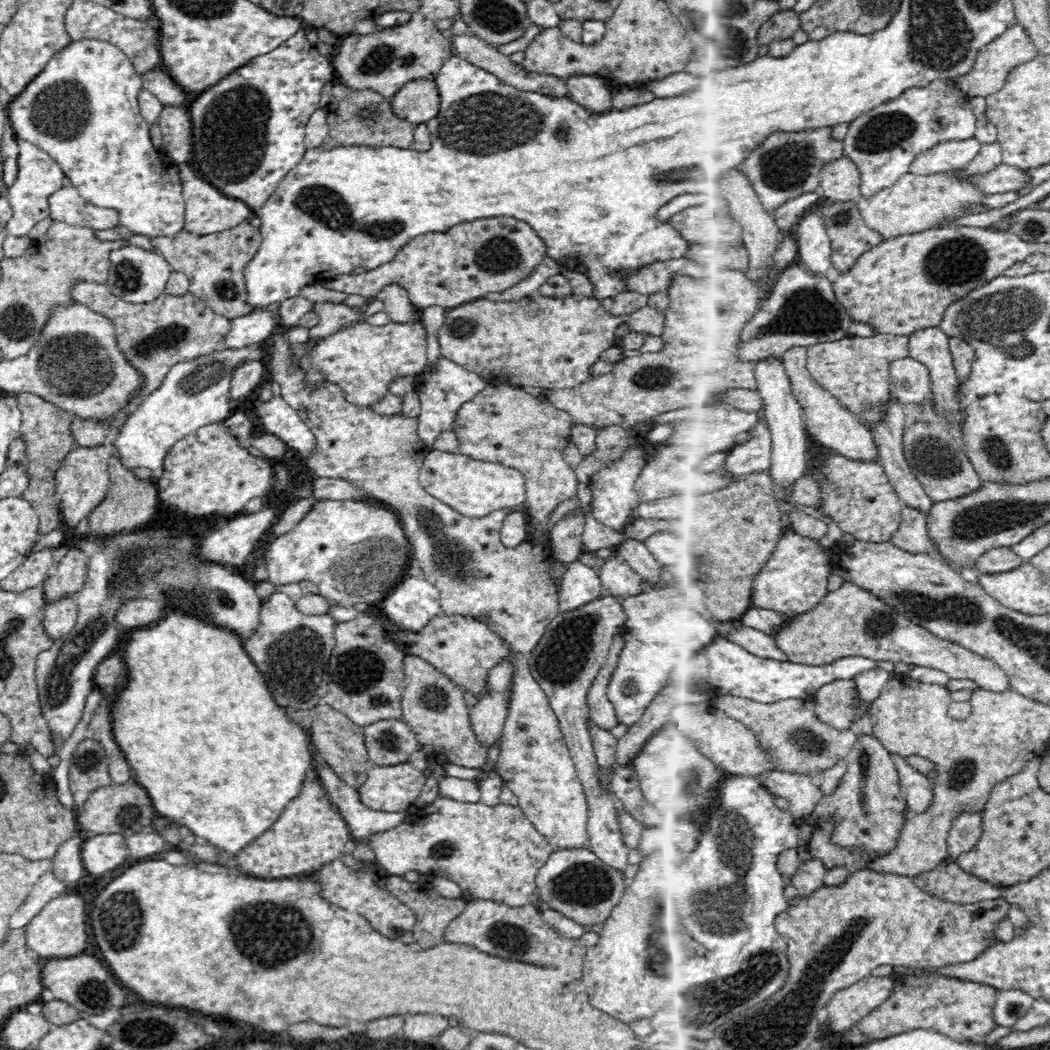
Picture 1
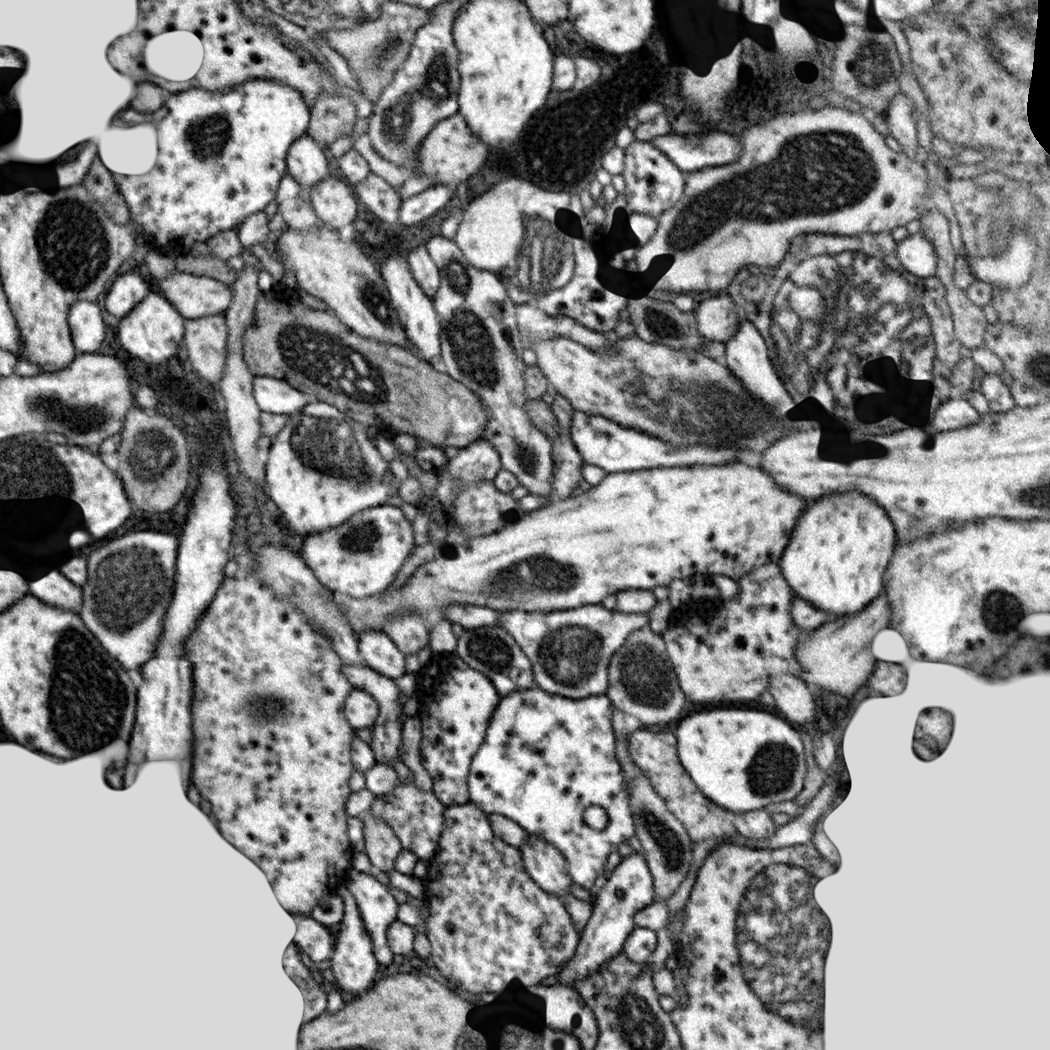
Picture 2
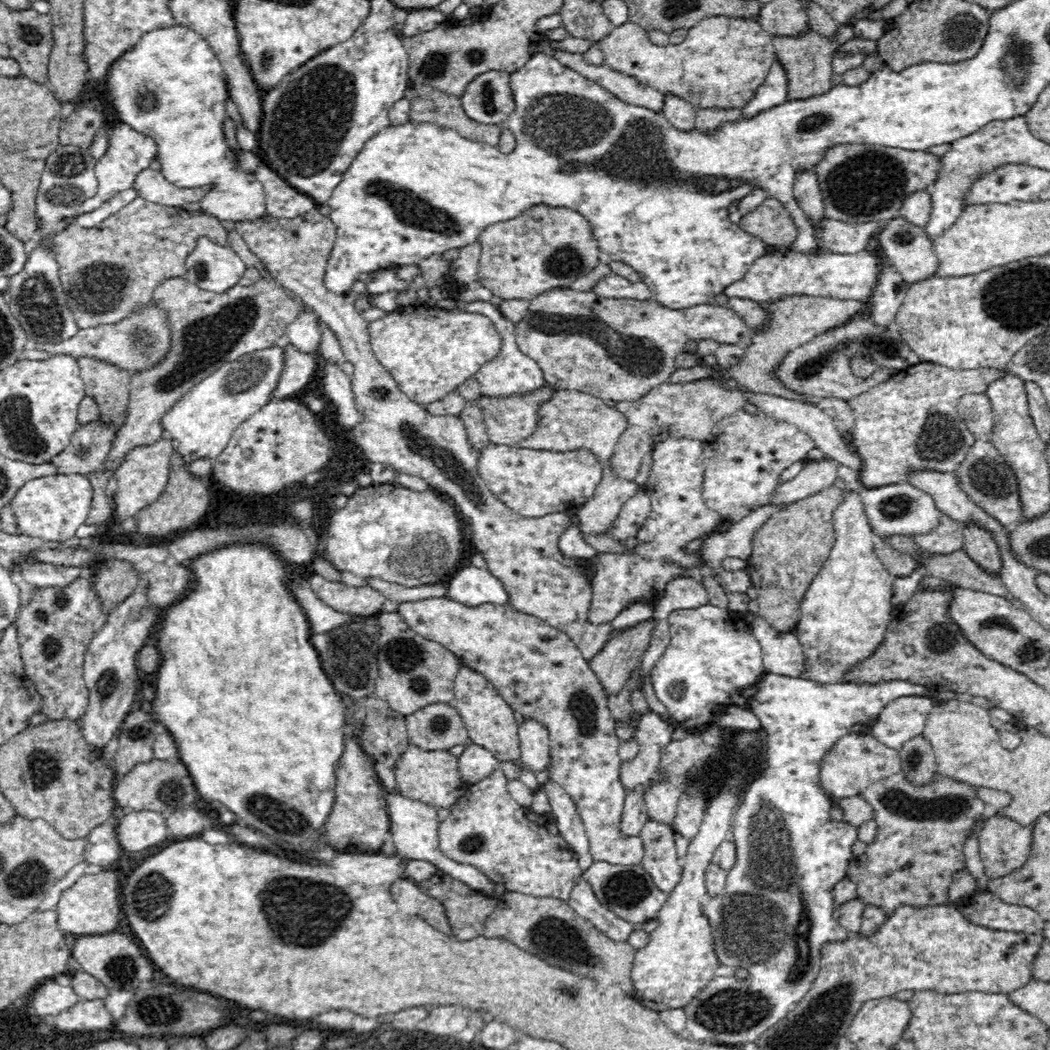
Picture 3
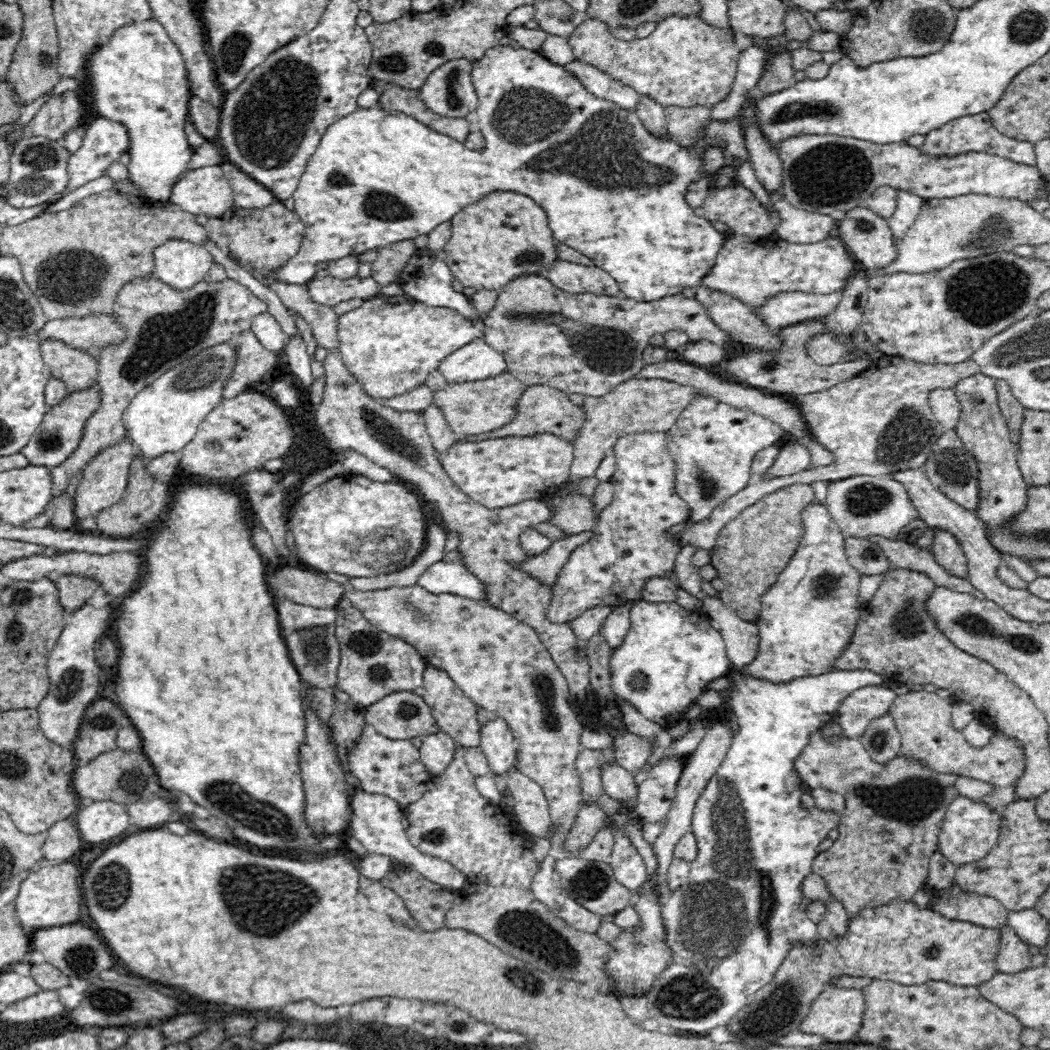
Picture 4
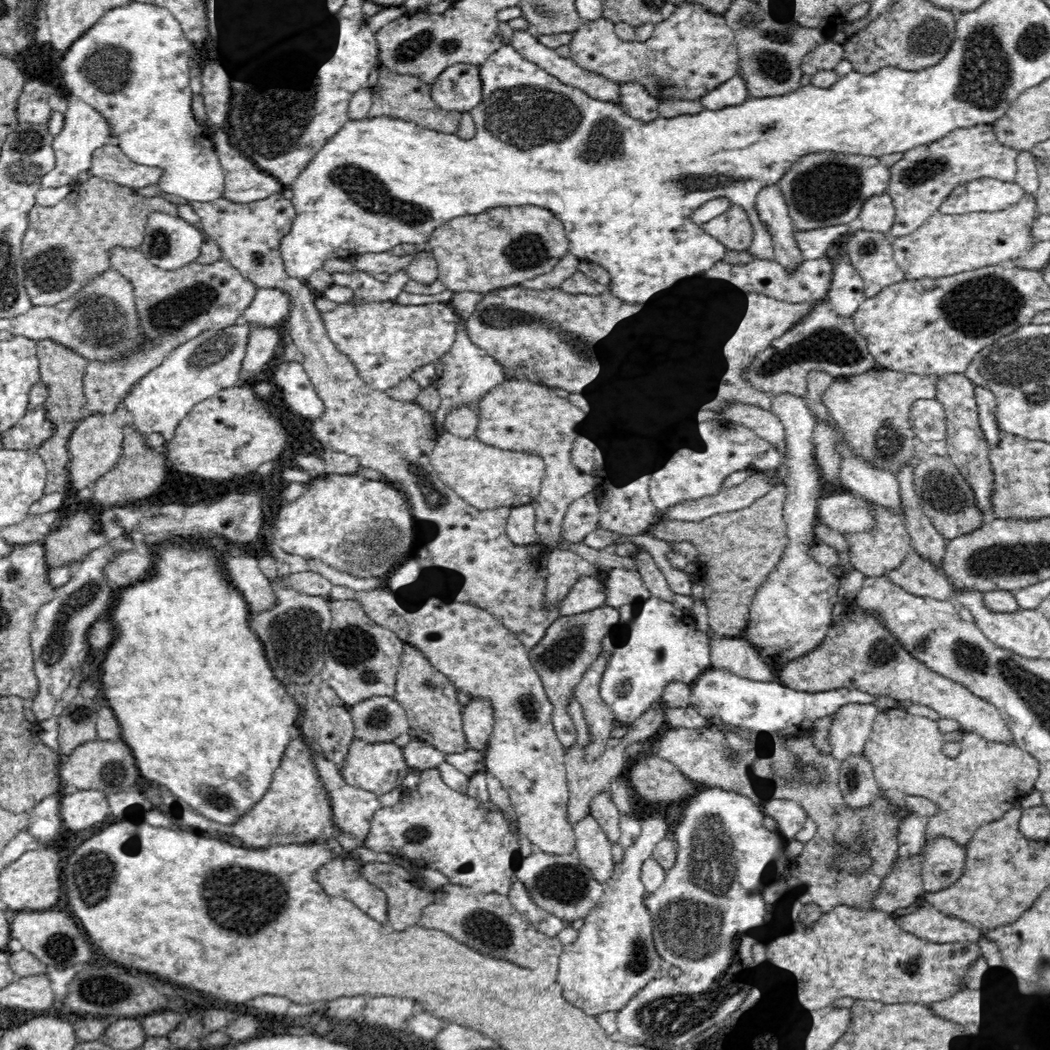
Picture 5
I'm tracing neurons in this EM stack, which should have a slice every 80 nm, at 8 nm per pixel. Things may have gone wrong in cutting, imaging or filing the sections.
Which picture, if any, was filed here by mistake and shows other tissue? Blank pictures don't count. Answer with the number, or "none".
2

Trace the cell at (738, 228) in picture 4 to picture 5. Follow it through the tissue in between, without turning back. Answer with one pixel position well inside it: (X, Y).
(734, 229)

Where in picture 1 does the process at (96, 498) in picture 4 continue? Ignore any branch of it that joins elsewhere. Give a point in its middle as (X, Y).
(82, 482)

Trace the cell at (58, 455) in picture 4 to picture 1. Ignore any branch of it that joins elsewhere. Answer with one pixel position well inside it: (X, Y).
(12, 483)

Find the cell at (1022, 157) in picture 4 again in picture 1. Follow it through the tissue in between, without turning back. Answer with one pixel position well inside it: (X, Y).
(883, 143)

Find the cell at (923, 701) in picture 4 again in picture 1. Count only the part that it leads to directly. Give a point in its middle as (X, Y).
(1005, 730)

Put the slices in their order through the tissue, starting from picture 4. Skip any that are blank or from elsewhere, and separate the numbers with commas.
4, 3, 5, 1

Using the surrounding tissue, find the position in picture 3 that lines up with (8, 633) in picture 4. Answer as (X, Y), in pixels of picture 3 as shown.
(46, 641)

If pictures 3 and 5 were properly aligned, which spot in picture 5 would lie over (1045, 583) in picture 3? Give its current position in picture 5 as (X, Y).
(994, 593)

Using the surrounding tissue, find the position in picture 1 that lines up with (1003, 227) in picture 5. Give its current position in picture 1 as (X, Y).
(970, 183)

